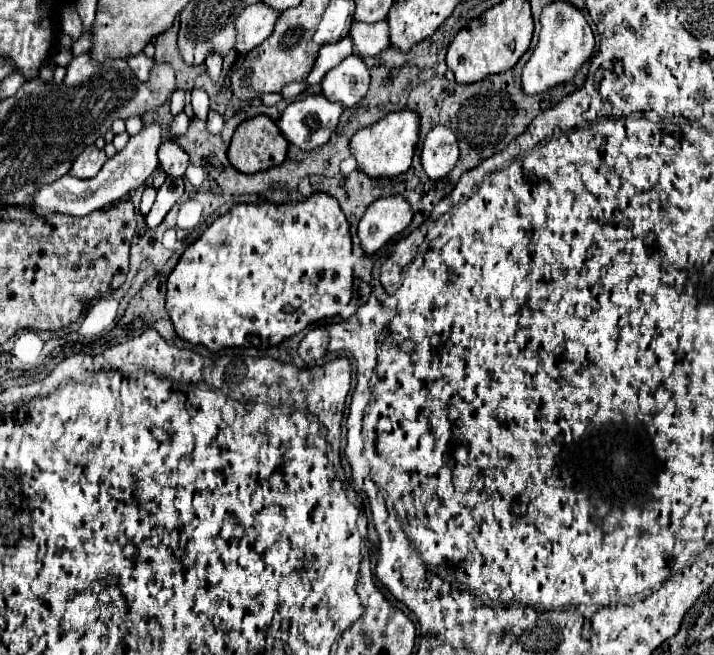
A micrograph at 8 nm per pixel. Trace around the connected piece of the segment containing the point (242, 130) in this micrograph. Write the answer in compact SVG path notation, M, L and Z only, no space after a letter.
M254 116L236 128L228 148L228 160L236 170L254 174L280 164L286 158L286 150L288 142L274 120Z

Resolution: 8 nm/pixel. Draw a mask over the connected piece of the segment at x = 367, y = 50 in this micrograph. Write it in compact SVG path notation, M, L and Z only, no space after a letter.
M386 20L374 24L352 22L348 36L354 42L354 50L358 52L358 56L378 56L382 50L390 48Z

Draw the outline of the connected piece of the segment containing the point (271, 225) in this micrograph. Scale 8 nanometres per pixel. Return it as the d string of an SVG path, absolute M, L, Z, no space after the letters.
M316 192L310 198L302 202L286 202L286 204L274 204L274 202L258 202L258 204L236 204L232 210L228 210L224 216L216 218L206 232L192 242L184 254L180 256L180 262L168 276L168 290L166 290L166 310L172 318L172 324L176 328L176 334L192 344L202 344L213 353L224 348L270 348L274 344L280 344L282 340L298 334L300 330L308 328L310 324L338 316L344 306L348 306L352 298L352 238L350 238L350 224L338 206L336 198Z

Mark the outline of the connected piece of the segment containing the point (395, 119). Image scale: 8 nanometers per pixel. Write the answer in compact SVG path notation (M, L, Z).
M404 108L404 110L398 110L398 112L384 116L376 124L370 124L366 128L356 130L350 146L352 146L352 152L358 160L360 170L364 170L372 178L378 178L378 176L392 178L392 176L398 176L410 168L412 156L414 156L414 150L418 144L418 134L420 134L418 112Z

